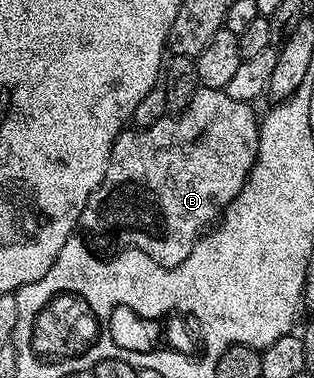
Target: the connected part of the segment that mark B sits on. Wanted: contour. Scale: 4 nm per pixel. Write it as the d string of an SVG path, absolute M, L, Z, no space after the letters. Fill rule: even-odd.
M198 88L196 95L183 112L161 117L146 129L136 127L122 129L121 134L117 136L111 147L111 155L103 179L99 183L99 187L95 187L95 191L87 199L87 207L83 207L83 215L80 219L83 229L85 225L85 229L89 233L117 233L118 239L122 241L120 243L122 246L143 251L161 265L178 265L183 259L187 259L187 255L193 250L196 241L218 220L225 208L236 199L243 183L249 178L249 172L257 158L257 138L259 136L259 117L258 114L253 114L253 108L254 106L250 102L231 99L223 89Z

